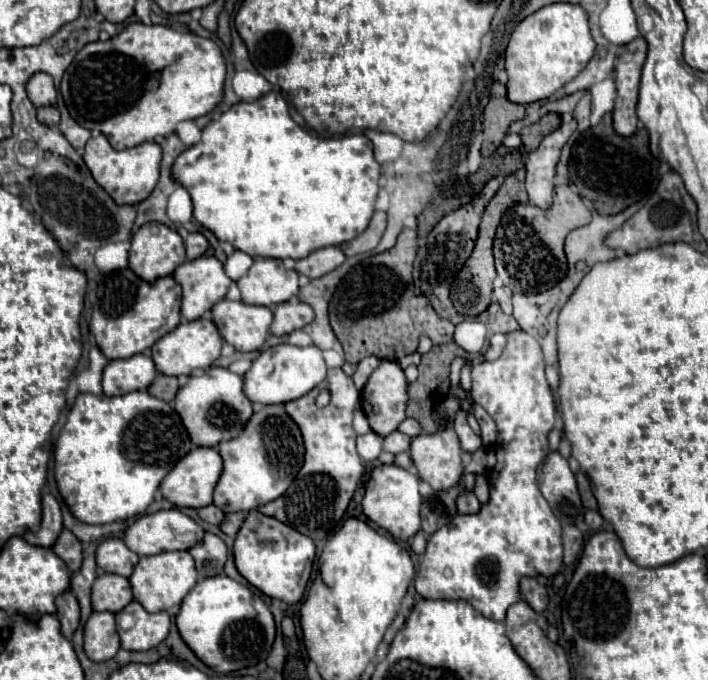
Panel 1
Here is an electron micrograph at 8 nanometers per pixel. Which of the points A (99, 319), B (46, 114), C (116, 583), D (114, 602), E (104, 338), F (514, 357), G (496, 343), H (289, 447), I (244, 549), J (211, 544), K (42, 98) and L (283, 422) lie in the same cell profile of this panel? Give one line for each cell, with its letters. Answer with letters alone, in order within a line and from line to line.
A E
B
C D
F
G
H L
I
J
K

